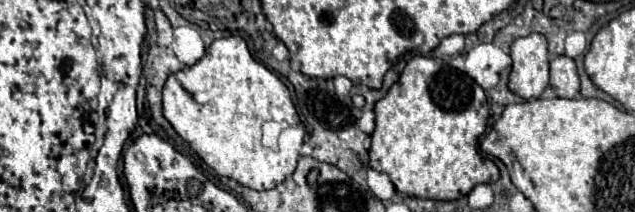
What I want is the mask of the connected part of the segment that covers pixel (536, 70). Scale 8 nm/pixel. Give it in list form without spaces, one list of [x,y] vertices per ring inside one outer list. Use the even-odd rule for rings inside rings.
[[[531,33],[527,37],[515,39],[515,43],[511,45],[511,59],[513,59],[513,65],[511,65],[511,75],[509,75],[509,89],[523,99],[539,97],[549,85],[547,39],[541,33]]]

